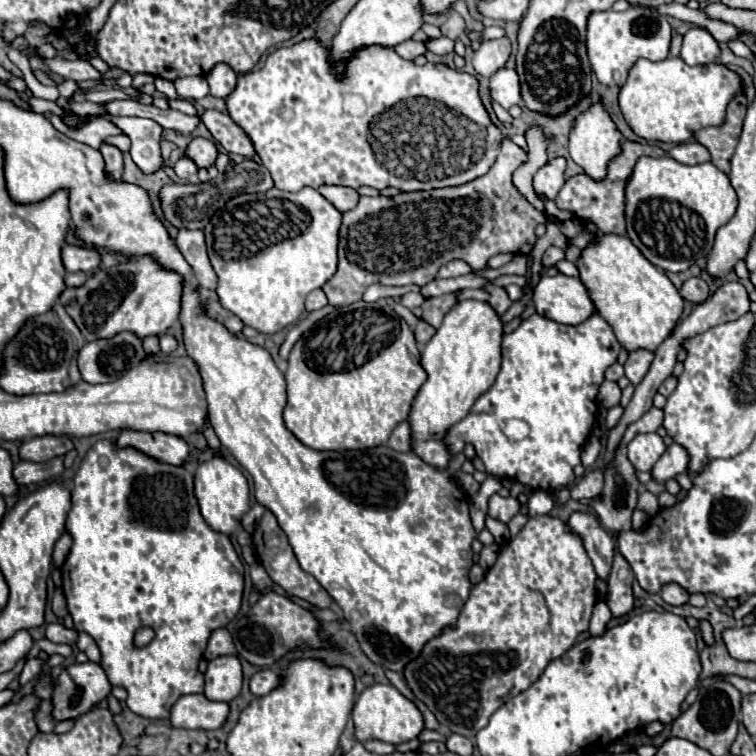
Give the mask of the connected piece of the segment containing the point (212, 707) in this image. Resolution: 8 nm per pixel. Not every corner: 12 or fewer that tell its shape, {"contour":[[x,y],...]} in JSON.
{"contour":[[203,694],[181,696],[169,714],[173,728],[217,730],[225,702]]}

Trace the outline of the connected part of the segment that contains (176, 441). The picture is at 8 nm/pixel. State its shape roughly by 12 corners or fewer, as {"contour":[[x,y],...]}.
{"contour":[[123,430],[117,446],[133,446],[175,466],[191,460],[181,436]]}

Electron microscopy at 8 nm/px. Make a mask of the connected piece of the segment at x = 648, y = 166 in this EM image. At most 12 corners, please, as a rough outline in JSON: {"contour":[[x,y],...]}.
{"contour":[[643,156],[631,242],[657,268],[703,262],[737,208],[711,162]]}

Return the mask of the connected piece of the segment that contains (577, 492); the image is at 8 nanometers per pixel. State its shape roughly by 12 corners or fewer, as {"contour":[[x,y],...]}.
{"contour":[[603,468],[571,486],[571,498],[595,498],[603,488]]}

